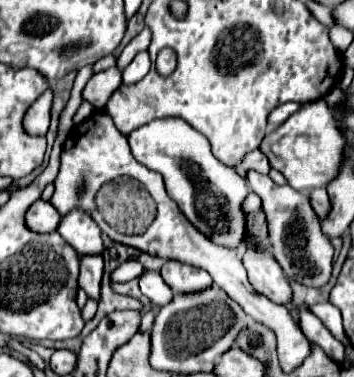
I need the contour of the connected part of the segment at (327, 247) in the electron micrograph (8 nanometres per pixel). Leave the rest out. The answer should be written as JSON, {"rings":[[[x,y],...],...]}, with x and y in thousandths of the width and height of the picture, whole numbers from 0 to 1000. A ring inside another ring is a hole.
{"rings":[[[703,456],[698,477],[709,504],[737,525],[737,552],[760,594],[766,668],[782,700],[799,711],[799,727],[856,759],[912,764],[935,737],[935,695],[946,663],[929,626],[907,610],[907,578],[884,557],[873,515],[839,509],[816,493],[782,493],[760,467],[732,467],[726,456]]]}

